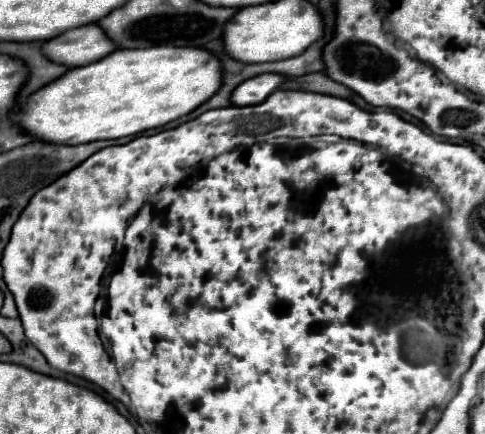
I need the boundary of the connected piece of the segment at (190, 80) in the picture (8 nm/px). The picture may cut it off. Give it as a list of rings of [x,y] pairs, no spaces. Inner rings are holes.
[[[155,46],[141,50],[113,50],[103,60],[87,66],[71,68],[57,80],[31,94],[21,110],[21,130],[47,144],[87,144],[95,140],[117,140],[139,132],[165,126],[209,100],[219,86],[223,72],[221,62],[201,48],[171,48]]]

